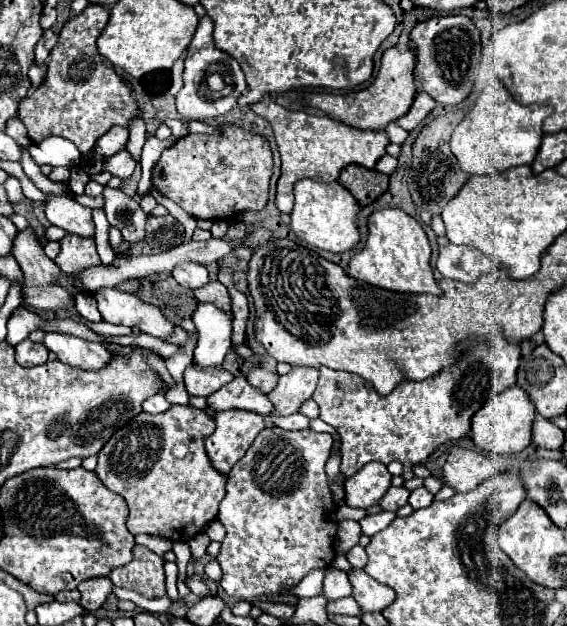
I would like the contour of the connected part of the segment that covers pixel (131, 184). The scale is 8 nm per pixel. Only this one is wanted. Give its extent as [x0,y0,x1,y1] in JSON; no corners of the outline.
[121,164,141,197]

